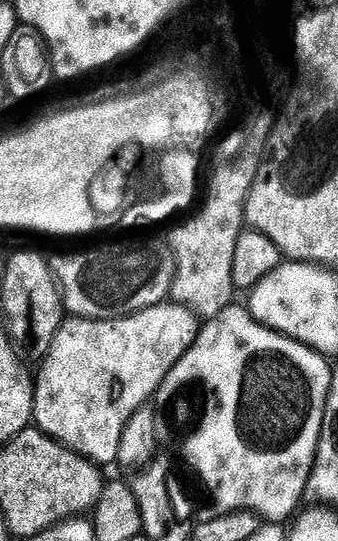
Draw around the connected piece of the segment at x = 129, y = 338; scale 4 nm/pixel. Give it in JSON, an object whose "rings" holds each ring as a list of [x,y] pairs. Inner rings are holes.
{"rings":[[[176,302],[154,304],[151,308],[134,312],[131,316],[121,316],[117,320],[64,319],[62,326],[59,327],[57,334],[53,338],[53,342],[46,349],[45,355],[47,357],[43,360],[43,369],[37,372],[34,427],[41,429],[45,435],[52,436],[55,440],[62,440],[67,447],[74,449],[75,452],[82,453],[87,459],[94,460],[100,466],[106,466],[106,464],[114,465],[117,461],[117,450],[121,446],[121,434],[125,430],[129,418],[133,418],[133,414],[137,414],[137,410],[150,401],[147,399],[151,395],[154,397],[158,393],[160,386],[165,382],[165,378],[173,370],[173,366],[177,366],[177,362],[181,362],[184,354],[195,345],[195,340],[199,337],[200,327],[200,317],[187,308],[186,305]]]}

